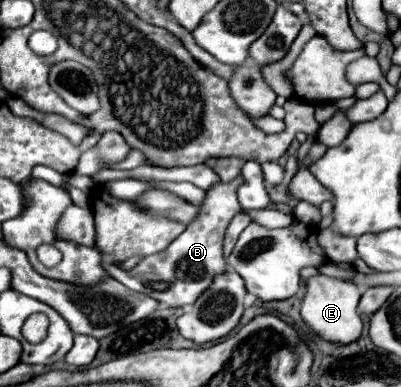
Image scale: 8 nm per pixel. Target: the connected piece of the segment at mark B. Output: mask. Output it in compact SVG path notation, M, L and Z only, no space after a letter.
M237 176L231 184L217 184L215 188L211 188L199 204L199 216L195 216L195 220L185 228L185 232L163 252L145 256L133 270L127 272L117 268L115 264L109 264L107 260L103 260L103 268L107 268L109 276L119 280L127 288L143 292L167 306L191 306L211 286L211 280L219 272L225 272L223 232L227 230L231 216L243 210L237 200L237 188L241 182L243 178Z

